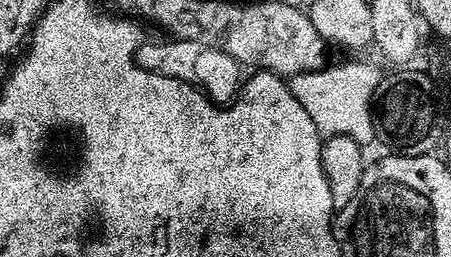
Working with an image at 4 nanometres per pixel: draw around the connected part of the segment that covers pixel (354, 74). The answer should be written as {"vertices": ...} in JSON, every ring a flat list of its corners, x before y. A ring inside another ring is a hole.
{"vertices":[[337,65,324,69,313,69,310,73,299,73,288,78,289,89,303,103,303,111,311,115,311,123,325,137,334,137,337,133,355,141,368,143,374,140,373,128,373,92,381,82,382,70,373,65]]}

